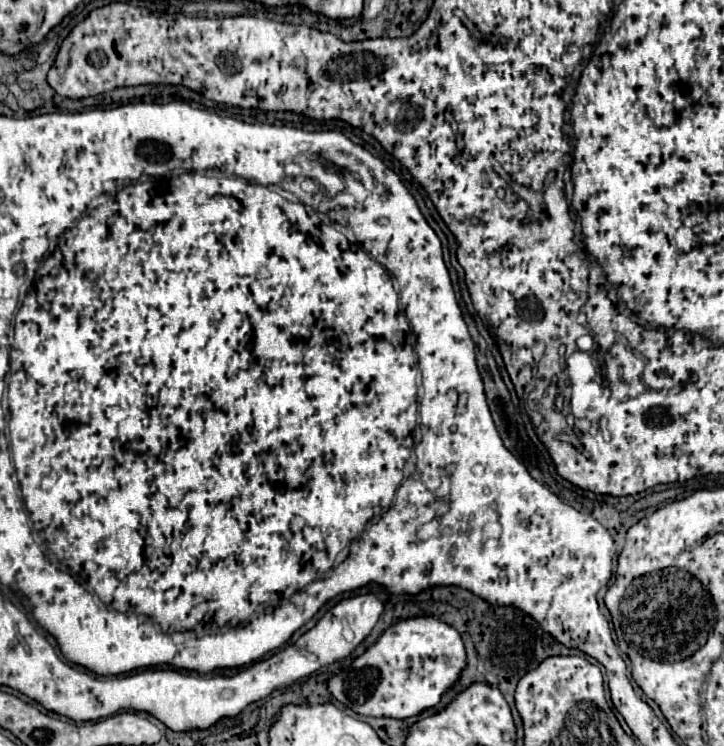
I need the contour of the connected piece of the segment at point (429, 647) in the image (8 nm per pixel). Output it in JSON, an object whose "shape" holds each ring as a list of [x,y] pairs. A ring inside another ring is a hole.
{"shape":[[[415,616],[391,624],[375,644],[357,656],[347,668],[327,680],[329,692],[361,716],[409,718],[433,708],[441,694],[451,688],[465,666],[465,648],[461,634],[433,618]]]}

